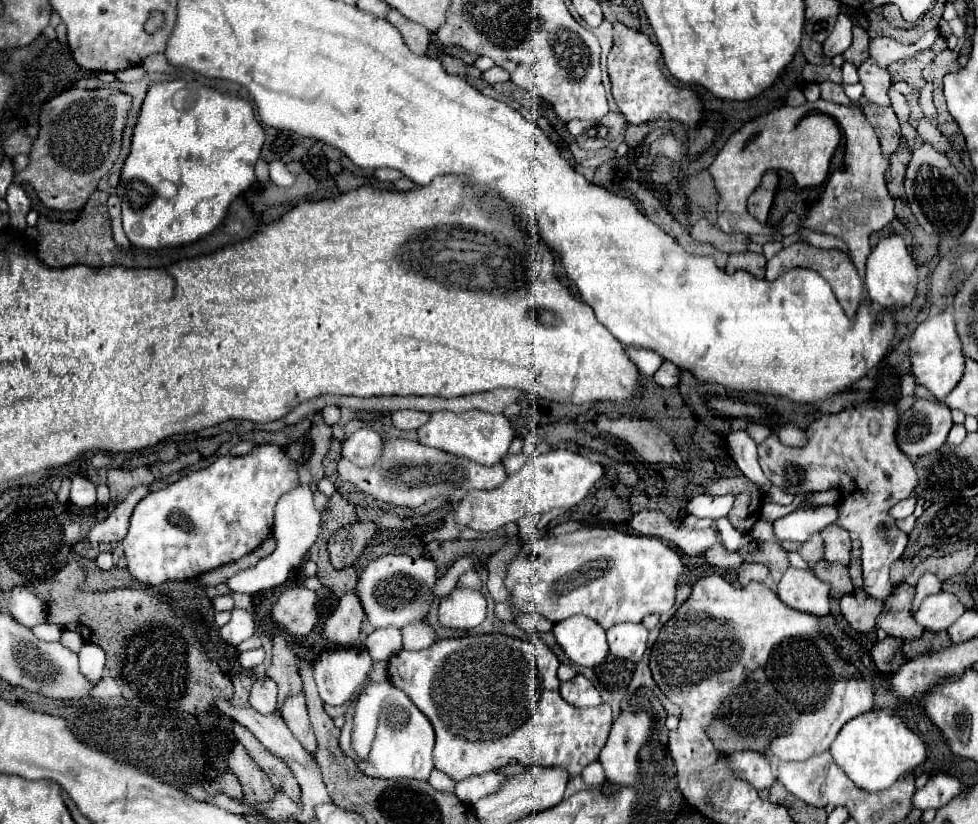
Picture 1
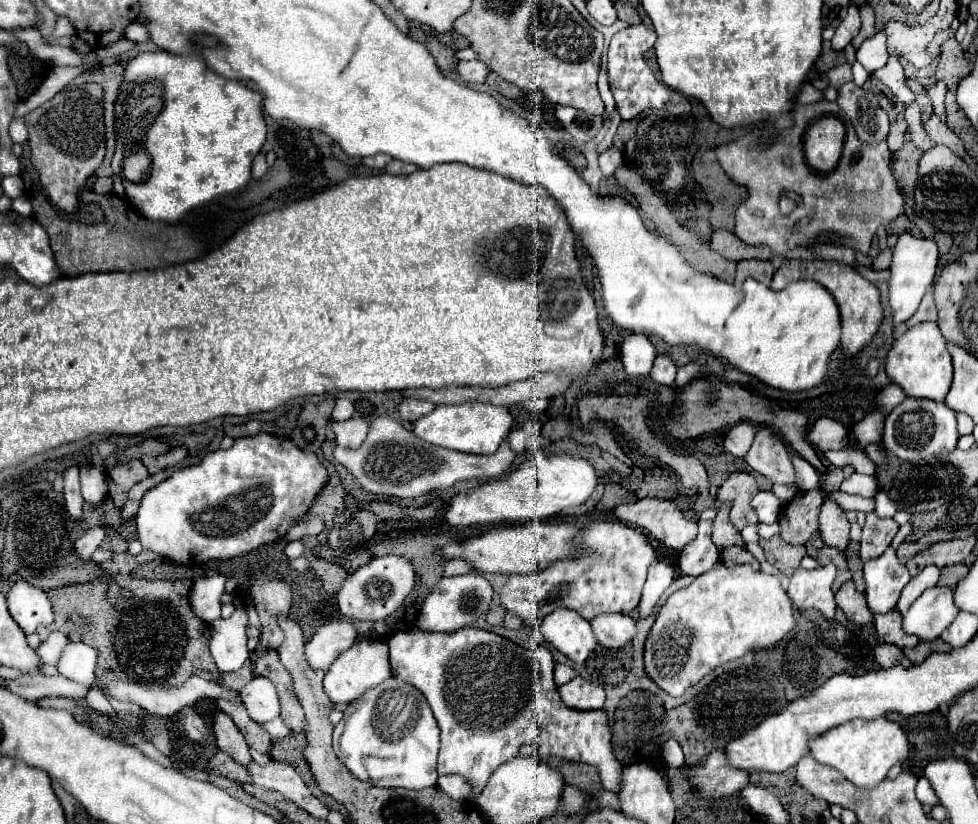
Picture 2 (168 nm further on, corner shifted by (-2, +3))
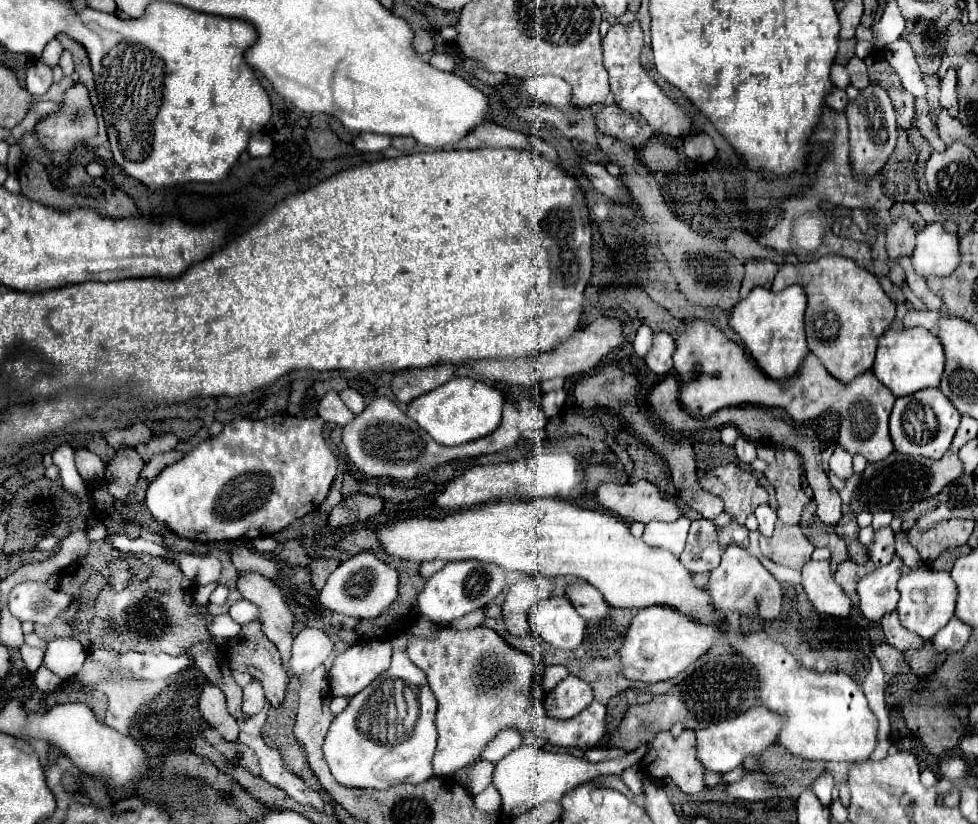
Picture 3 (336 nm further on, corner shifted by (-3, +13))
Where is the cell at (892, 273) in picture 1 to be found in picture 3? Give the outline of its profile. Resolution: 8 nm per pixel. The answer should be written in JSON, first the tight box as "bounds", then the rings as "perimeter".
{"bounds":[910,223,960,275],"perimeter":[[[928,223],[916,233],[916,247],[910,257],[916,275],[950,275],[960,263],[958,237],[948,233],[942,223]]]}

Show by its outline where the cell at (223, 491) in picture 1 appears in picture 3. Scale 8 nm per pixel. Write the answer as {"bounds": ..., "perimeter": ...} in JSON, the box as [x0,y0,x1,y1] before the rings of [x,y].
{"bounds":[146,415,336,541],"perimeter":[[[274,415],[274,417],[266,417],[262,421],[248,421],[248,419],[236,419],[228,425],[224,425],[224,431],[218,437],[206,439],[200,445],[196,445],[190,453],[186,453],[180,461],[176,461],[174,465],[168,465],[146,489],[146,507],[152,513],[152,517],[158,523],[164,523],[170,531],[174,531],[178,537],[190,539],[190,541],[234,541],[234,539],[254,539],[254,537],[268,537],[272,533],[278,533],[282,529],[286,529],[290,523],[294,523],[296,519],[304,517],[306,513],[314,511],[324,497],[328,495],[328,489],[336,477],[336,457],[332,455],[332,451],[328,449],[324,437],[322,437],[322,419],[320,417],[312,417],[312,419],[300,419],[300,417],[290,417],[290,415]]]}

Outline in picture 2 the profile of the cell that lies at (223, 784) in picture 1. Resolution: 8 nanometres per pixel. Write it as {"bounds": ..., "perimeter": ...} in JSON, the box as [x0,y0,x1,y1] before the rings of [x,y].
{"bounds":[209,751,251,783],"perimeter":[[[217,751],[217,753],[211,757],[209,767],[211,767],[215,773],[219,773],[219,775],[229,777],[231,781],[251,783],[251,775],[249,775],[247,767],[235,763],[235,761],[233,761],[231,757],[227,757],[227,753],[223,753],[223,751]]]}

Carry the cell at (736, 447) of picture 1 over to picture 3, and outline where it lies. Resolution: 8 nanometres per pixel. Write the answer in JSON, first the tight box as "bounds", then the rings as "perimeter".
{"bounds":[754,503,776,535],"perimeter":[[[766,503],[766,505],[760,505],[754,515],[756,515],[758,525],[760,525],[758,531],[764,533],[764,535],[770,535],[772,529],[774,529],[774,523],[776,523],[776,509]]]}

